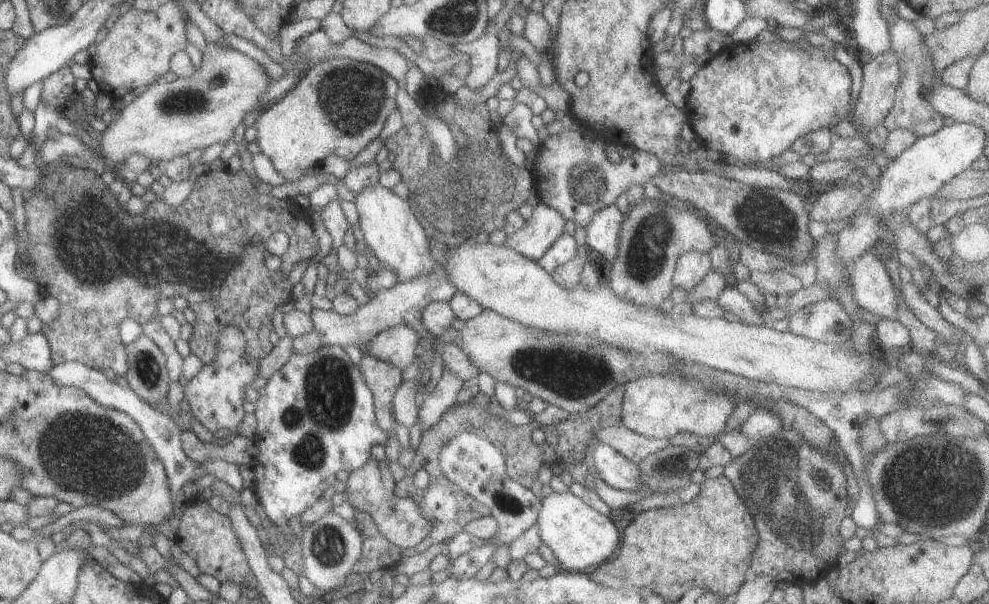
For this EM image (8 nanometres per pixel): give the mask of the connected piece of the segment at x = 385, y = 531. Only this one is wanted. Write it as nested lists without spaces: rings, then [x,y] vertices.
[[[370,457],[365,464],[352,470],[345,484],[345,501],[354,511],[369,514],[371,522],[378,528],[379,534],[393,546],[402,550],[419,544],[431,530],[431,522],[420,514],[417,501],[412,498],[398,497],[394,493],[394,482],[386,460]]]

